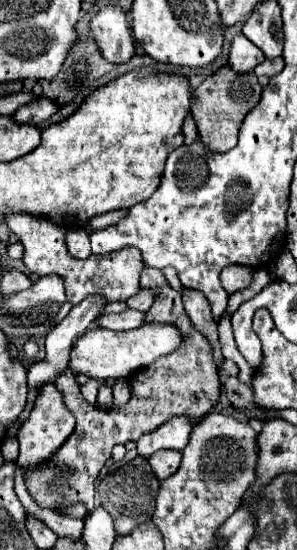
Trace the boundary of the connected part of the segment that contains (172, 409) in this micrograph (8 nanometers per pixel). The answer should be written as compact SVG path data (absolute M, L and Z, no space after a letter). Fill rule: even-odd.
M143 268L141 282L143 286L159 286L159 298L145 314L145 322L177 326L179 332L183 332L183 342L169 356L163 356L151 366L141 368L129 376L131 398L123 408L101 408L87 404L79 392L79 384L75 384L73 374L61 374L55 380L55 386L61 390L65 406L77 418L77 424L69 440L57 448L53 460L49 460L45 468L37 468L37 472L25 472L25 486L41 508L61 512L61 508L67 508L69 504L83 502L87 514L91 514L95 508L95 478L103 464L111 458L111 448L115 444L125 444L129 440L137 442L143 434L157 430L175 416L185 416L191 422L199 422L211 412L213 406L217 406L221 398L221 382L217 380L217 366L211 356L211 346L207 338L193 328L189 316L185 314L181 294L169 286L163 272L157 268Z

